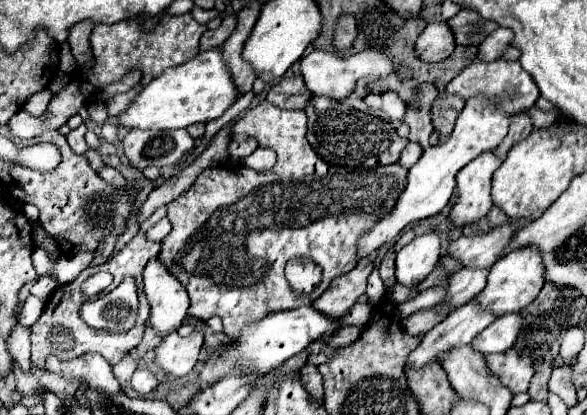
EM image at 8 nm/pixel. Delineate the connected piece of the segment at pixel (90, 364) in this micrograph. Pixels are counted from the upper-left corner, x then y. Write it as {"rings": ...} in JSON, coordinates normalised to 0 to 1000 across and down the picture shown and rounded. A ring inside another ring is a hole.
{"rings":[[[169,853],[135,858],[128,867],[118,867],[114,882],[87,882],[87,858],[83,858],[77,867],[77,892],[94,896],[94,901],[107,901],[107,906],[121,906],[121,911],[135,911],[135,916],[148,920],[152,930],[165,935],[169,945],[179,945],[179,949],[210,945],[206,925],[193,906],[189,882]]]}

